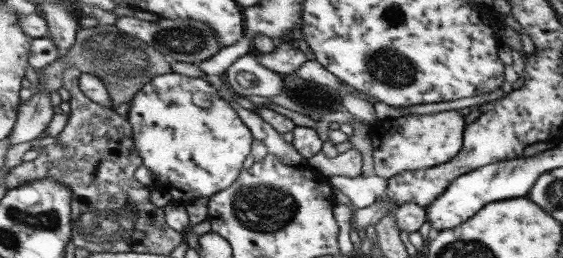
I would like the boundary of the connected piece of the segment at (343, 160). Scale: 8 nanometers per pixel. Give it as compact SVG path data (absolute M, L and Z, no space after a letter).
M352 148L332 159L326 158L320 151L305 162L311 170L318 171L323 176L356 177L361 173L362 157Z

